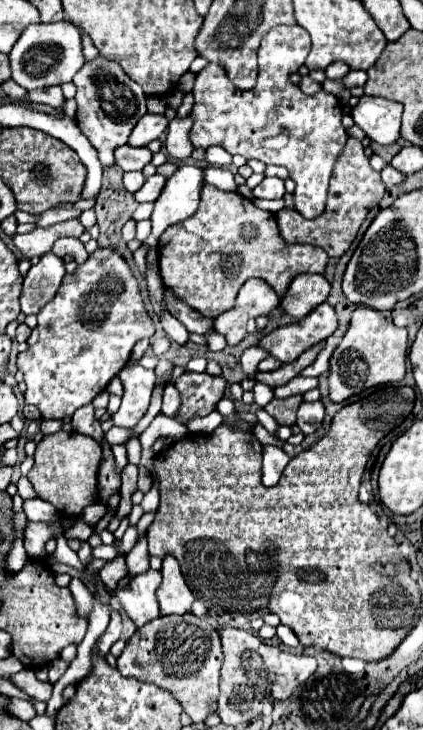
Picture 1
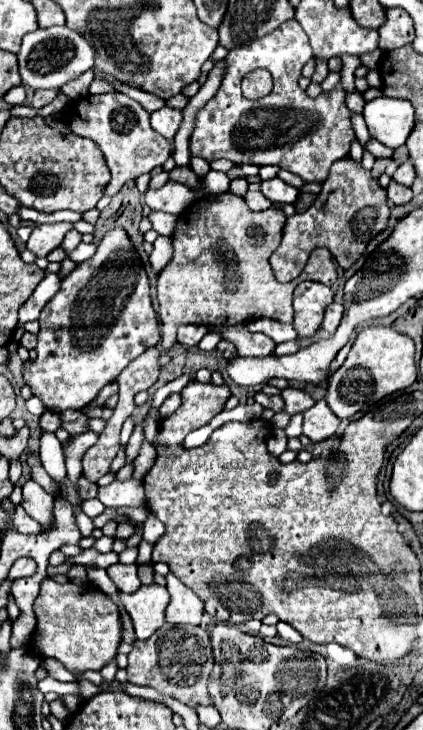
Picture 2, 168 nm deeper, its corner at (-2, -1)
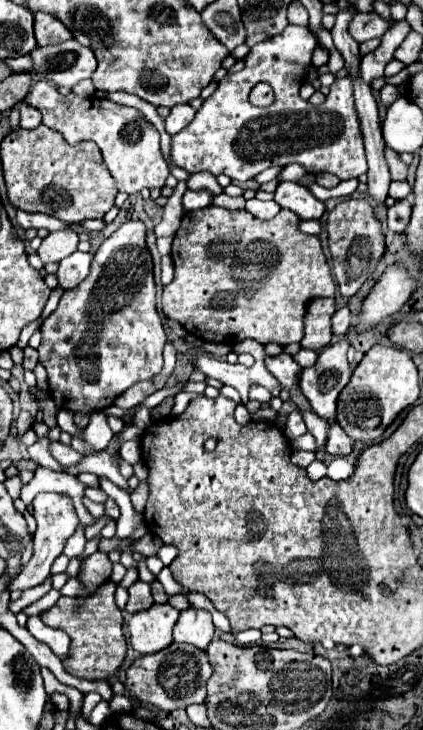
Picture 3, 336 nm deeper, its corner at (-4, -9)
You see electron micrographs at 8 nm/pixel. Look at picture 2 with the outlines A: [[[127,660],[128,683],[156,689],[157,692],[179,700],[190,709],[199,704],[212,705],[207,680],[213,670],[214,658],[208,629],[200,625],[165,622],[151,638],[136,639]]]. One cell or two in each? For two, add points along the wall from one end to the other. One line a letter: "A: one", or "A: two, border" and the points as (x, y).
A: one

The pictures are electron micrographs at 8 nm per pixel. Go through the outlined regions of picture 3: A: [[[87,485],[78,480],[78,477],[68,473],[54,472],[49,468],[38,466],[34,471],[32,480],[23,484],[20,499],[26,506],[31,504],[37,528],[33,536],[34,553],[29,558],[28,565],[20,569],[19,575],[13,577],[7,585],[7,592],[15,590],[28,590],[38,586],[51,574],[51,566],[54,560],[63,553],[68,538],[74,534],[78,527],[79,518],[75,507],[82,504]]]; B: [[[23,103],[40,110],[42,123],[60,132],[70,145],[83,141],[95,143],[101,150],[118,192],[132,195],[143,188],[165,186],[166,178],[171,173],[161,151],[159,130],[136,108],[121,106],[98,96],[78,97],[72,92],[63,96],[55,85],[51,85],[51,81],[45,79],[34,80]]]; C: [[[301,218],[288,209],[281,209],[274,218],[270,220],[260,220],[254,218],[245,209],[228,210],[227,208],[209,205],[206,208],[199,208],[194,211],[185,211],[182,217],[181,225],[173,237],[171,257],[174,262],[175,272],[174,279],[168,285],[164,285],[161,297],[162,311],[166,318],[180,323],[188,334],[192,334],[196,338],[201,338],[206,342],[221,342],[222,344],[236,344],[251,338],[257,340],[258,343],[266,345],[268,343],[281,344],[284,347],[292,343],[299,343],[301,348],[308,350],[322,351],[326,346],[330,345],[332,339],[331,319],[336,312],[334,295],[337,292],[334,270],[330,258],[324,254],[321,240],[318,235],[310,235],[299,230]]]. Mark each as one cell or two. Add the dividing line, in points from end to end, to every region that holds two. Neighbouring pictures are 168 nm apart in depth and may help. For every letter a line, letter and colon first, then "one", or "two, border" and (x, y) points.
A: two, border (31, 503), (40, 492), (63, 492), (71, 499), (74, 507)
B: one
C: two, border (333, 297), (315, 297), (305, 307), (302, 317), (303, 335), (299, 342)

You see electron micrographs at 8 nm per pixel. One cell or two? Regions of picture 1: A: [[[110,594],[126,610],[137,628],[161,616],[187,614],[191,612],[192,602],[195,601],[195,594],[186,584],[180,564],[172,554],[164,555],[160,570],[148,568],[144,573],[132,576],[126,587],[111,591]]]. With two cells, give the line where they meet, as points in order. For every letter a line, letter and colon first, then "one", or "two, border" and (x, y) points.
A: two, border (160, 570), (162, 578), (155, 591), (155, 596), (161, 615)

